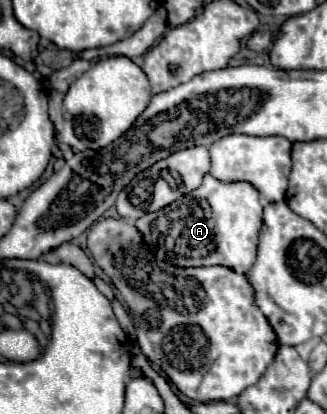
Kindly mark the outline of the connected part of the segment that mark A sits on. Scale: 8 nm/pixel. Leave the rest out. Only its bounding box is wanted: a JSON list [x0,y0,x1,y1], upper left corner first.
[136,173,262,273]

